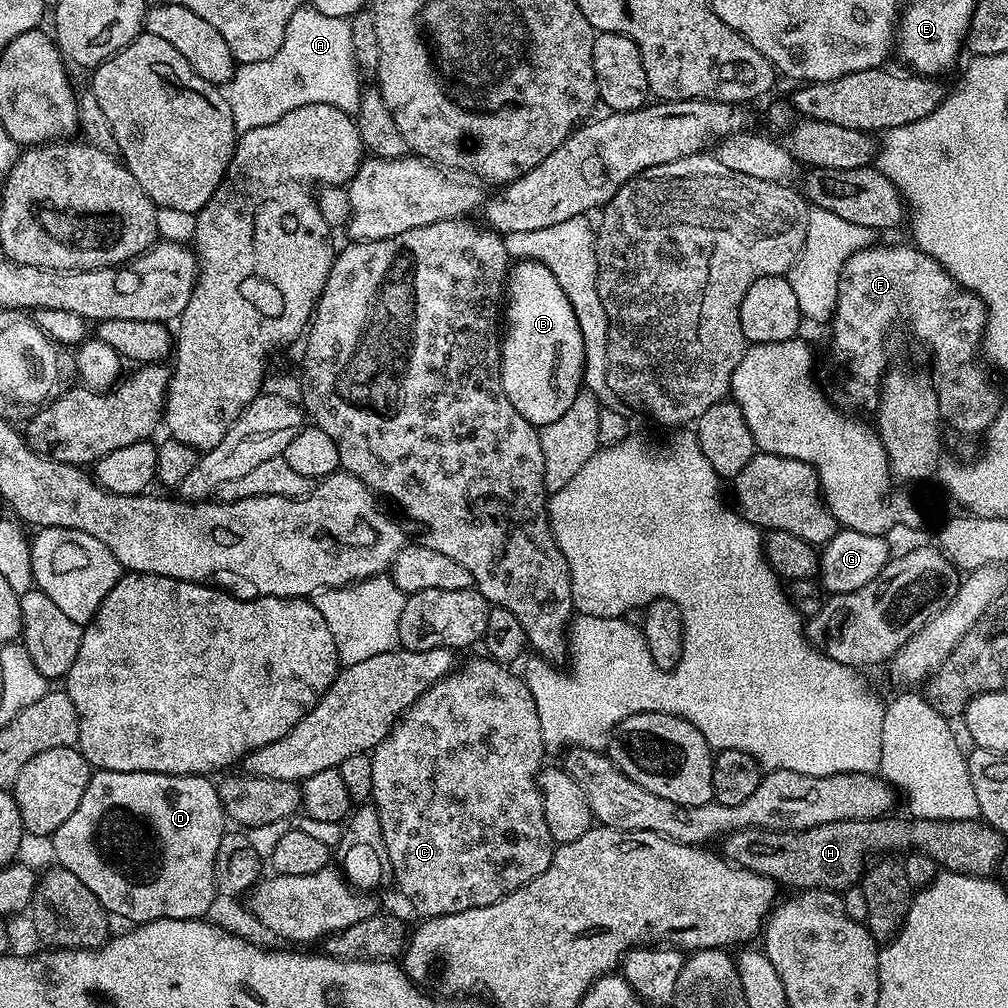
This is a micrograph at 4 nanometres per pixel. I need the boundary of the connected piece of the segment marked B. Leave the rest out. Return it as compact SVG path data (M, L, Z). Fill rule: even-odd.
M521 259L519 262L511 265L506 281L506 331L502 336L502 347L500 349L500 377L502 386L506 390L506 398L510 398L510 406L522 414L532 424L541 426L554 422L570 409L574 398L582 390L582 381L584 378L584 347L582 346L582 332L578 330L578 318L574 318L574 310L570 306L570 300L566 294L562 294L562 286L558 286L558 278L550 274L550 270L539 260Z

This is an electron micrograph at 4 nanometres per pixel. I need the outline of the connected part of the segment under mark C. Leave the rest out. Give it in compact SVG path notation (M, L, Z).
M491 658L483 659L472 660L469 664L461 663L443 680L427 688L414 701L411 708L400 717L400 721L393 726L392 733L370 753L374 770L371 799L375 803L382 822L383 855L388 856L389 862L392 863L392 872L396 875L396 884L400 887L401 894L421 912L419 915L424 918L445 916L478 906L490 906L503 896L517 892L521 886L538 878L538 874L542 874L550 866L554 855L554 841L546 826L546 814L542 810L540 788L536 785L536 777L542 771L542 765L545 763L543 762L544 752L546 753L542 726L538 722L540 708L534 706L534 698L530 694L527 683L521 677L519 680L512 673L511 667L498 664Z

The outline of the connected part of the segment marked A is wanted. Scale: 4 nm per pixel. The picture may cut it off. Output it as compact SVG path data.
M301 6L286 26L286 38L278 54L262 62L237 67L226 85L230 114L237 133L278 122L288 112L311 104L329 104L355 114L360 109L362 73L356 66L350 42L350 23L345 18L330 18L317 8Z

